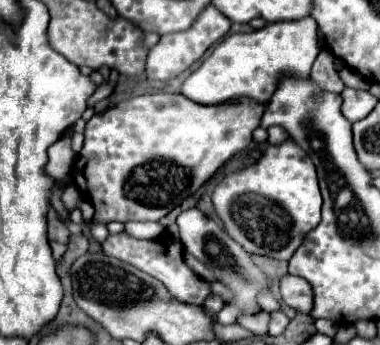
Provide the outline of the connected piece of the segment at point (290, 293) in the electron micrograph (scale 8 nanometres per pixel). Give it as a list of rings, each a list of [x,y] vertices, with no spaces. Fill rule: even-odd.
[[[286,274],[280,278],[280,292],[282,292],[282,300],[296,308],[298,312],[310,314],[312,310],[312,290],[308,288],[308,282],[304,282],[304,278],[300,276],[292,276]]]

